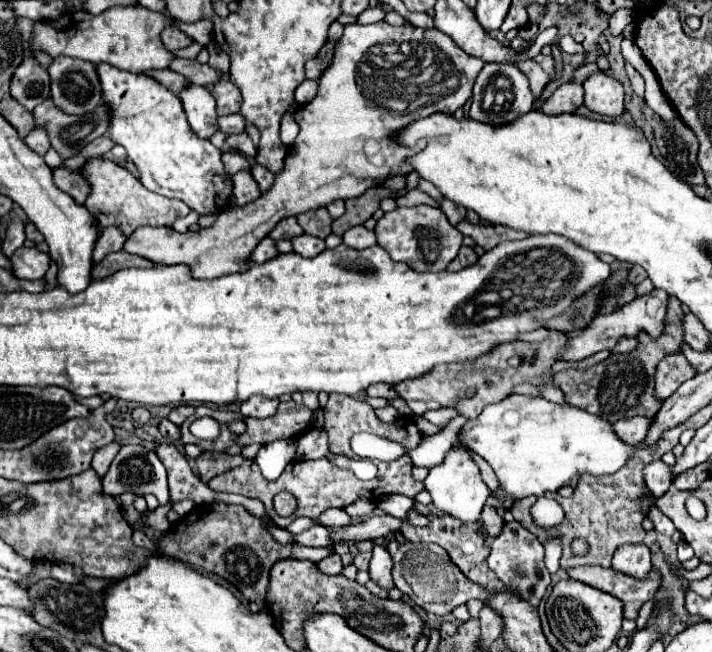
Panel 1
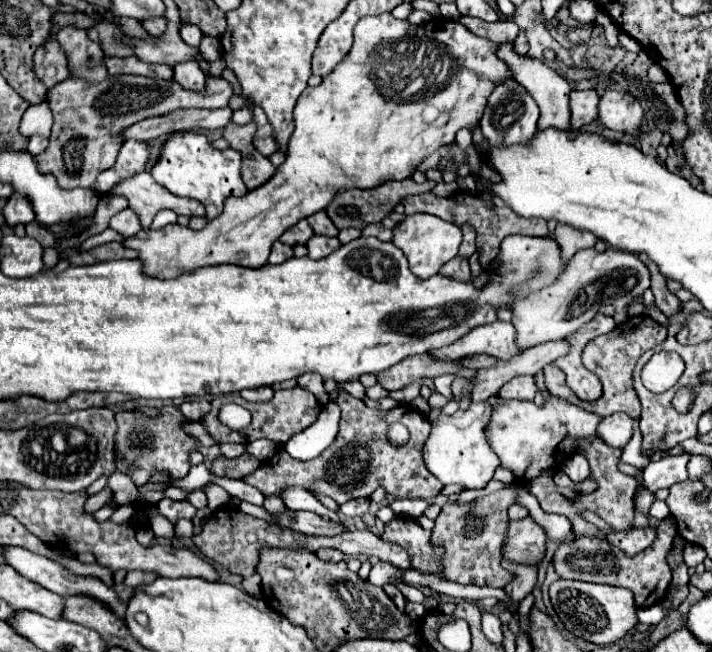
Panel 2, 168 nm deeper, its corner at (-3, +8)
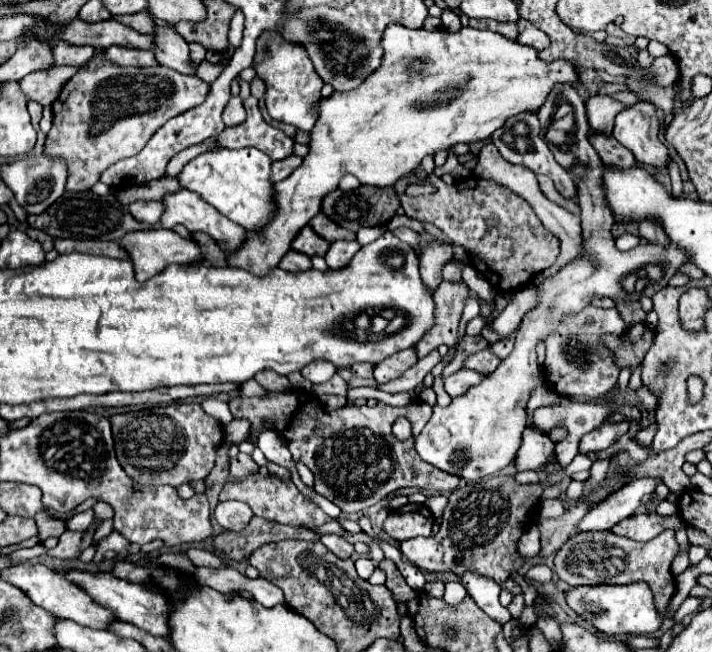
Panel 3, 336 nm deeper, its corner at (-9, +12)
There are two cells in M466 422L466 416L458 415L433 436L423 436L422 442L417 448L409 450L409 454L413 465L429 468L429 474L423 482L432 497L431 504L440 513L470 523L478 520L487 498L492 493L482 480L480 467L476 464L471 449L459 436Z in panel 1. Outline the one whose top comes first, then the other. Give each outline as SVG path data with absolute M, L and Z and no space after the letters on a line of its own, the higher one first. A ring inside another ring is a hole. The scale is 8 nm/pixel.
M458 415L433 436L423 436L417 448L409 450L413 465L434 468L446 456L466 422L466 416Z
M460 436L456 437L446 456L434 468L429 469L429 474L423 482L432 497L431 504L440 513L454 516L461 522L470 523L478 520L487 498L492 494L482 480L480 467L476 464L471 449Z

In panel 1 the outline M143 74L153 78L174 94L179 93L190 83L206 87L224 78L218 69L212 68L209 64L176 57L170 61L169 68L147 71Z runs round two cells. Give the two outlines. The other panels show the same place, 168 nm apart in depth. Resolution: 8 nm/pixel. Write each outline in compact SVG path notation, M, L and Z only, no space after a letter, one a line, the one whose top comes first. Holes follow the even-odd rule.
M174 58L170 61L169 70L177 72L177 75L185 76L191 84L207 86L223 80L224 76L218 69L209 64L200 64L198 60Z
M169 68L147 71L143 74L149 76L149 78L153 78L156 82L159 82L159 84L162 84L162 86L174 94L179 93L191 83L185 76L177 75L177 72L169 70Z

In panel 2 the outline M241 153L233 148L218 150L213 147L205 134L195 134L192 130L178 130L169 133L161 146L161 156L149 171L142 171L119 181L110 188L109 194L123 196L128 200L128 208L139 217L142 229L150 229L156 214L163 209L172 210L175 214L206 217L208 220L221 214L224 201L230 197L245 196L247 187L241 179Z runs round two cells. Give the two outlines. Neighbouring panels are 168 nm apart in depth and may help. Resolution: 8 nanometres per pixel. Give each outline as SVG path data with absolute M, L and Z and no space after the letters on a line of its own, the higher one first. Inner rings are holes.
M178 130L167 135L159 160L148 172L157 184L172 194L201 202L206 210L206 218L211 220L221 214L227 198L245 196L247 187L241 179L241 161L240 152L230 147L218 150L205 134Z
M142 171L119 181L118 184L110 188L109 194L113 196L123 196L128 200L128 208L135 212L139 217L142 229L150 229L156 214L163 209L172 210L175 214L188 216L190 219L194 216L206 217L206 210L198 200L177 196L169 192L167 188L155 182L151 173Z

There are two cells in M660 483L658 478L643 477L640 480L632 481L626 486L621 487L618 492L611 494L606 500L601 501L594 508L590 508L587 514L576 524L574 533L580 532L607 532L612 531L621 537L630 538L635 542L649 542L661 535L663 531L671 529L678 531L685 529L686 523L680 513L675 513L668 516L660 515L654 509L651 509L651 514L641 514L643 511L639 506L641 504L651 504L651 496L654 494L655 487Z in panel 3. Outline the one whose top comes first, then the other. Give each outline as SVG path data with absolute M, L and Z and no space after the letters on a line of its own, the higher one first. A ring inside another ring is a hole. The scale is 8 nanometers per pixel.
M643 477L626 484L594 508L590 508L576 524L574 533L612 531L619 521L639 512L641 504L651 504L651 496L659 483L658 478Z
M651 509L651 514L641 514L642 512L636 512L634 516L619 521L619 524L616 524L612 529L612 533L624 538L630 538L635 542L645 543L654 540L663 531L669 529L678 531L686 527L680 513L663 516L654 509Z

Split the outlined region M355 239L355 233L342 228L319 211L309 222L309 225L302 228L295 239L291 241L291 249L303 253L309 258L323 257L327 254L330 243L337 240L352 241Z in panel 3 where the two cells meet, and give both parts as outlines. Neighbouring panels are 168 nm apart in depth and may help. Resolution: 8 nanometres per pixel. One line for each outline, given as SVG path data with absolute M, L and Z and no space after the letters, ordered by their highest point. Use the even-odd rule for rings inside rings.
M318 212L315 217L309 222L309 227L319 235L320 238L324 238L329 243L333 243L337 240L352 241L356 239L356 235L346 228L342 228L336 222L331 221L327 216L324 216L322 212Z
M309 225L302 228L302 230L297 233L297 236L295 236L295 239L291 241L292 250L303 253L309 256L309 258L325 256L328 248L330 248L330 243L324 238L320 238Z

